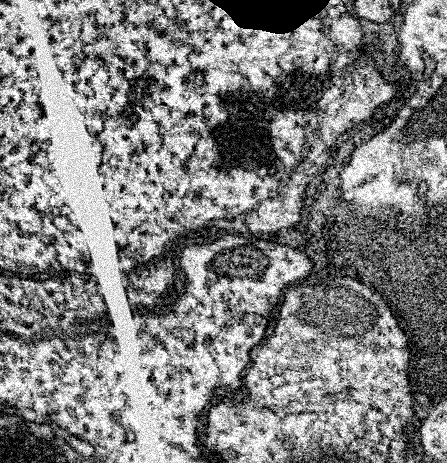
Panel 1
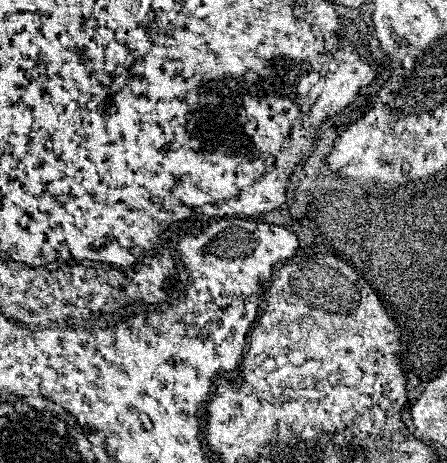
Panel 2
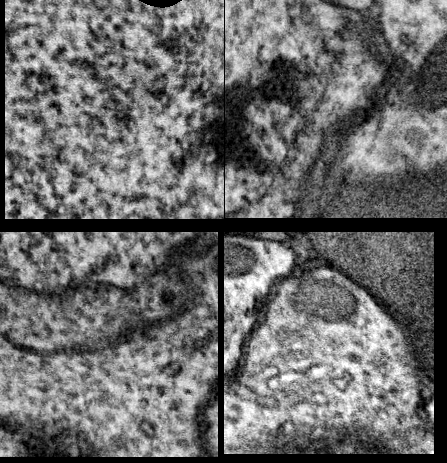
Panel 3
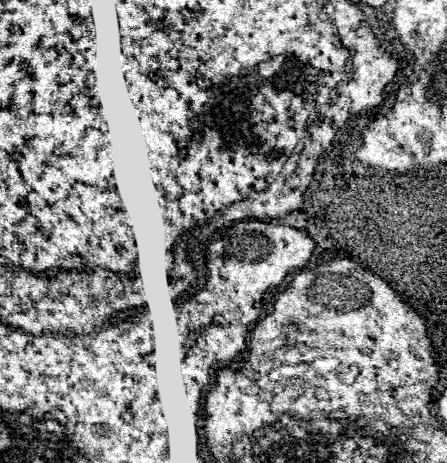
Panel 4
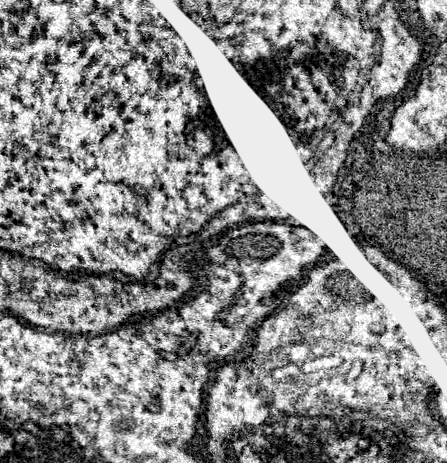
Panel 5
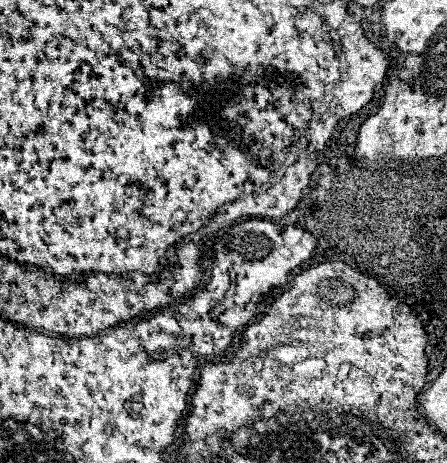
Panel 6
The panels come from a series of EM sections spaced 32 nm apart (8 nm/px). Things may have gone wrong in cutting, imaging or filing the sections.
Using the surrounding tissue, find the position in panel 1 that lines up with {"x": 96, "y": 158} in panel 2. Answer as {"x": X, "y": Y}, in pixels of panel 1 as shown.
{"x": 117, "y": 165}

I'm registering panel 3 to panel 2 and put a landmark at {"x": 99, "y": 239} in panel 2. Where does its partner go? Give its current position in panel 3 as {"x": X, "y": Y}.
{"x": 101, "y": 258}

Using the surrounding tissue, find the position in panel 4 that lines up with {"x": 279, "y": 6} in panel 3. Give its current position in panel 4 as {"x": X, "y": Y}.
{"x": 295, "y": 3}

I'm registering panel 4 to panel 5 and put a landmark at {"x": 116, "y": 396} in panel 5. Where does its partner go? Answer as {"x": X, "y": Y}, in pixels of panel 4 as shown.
{"x": 97, "y": 401}

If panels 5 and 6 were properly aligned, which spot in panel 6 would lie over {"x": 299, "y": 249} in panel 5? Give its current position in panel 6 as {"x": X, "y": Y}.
{"x": 285, "y": 253}

